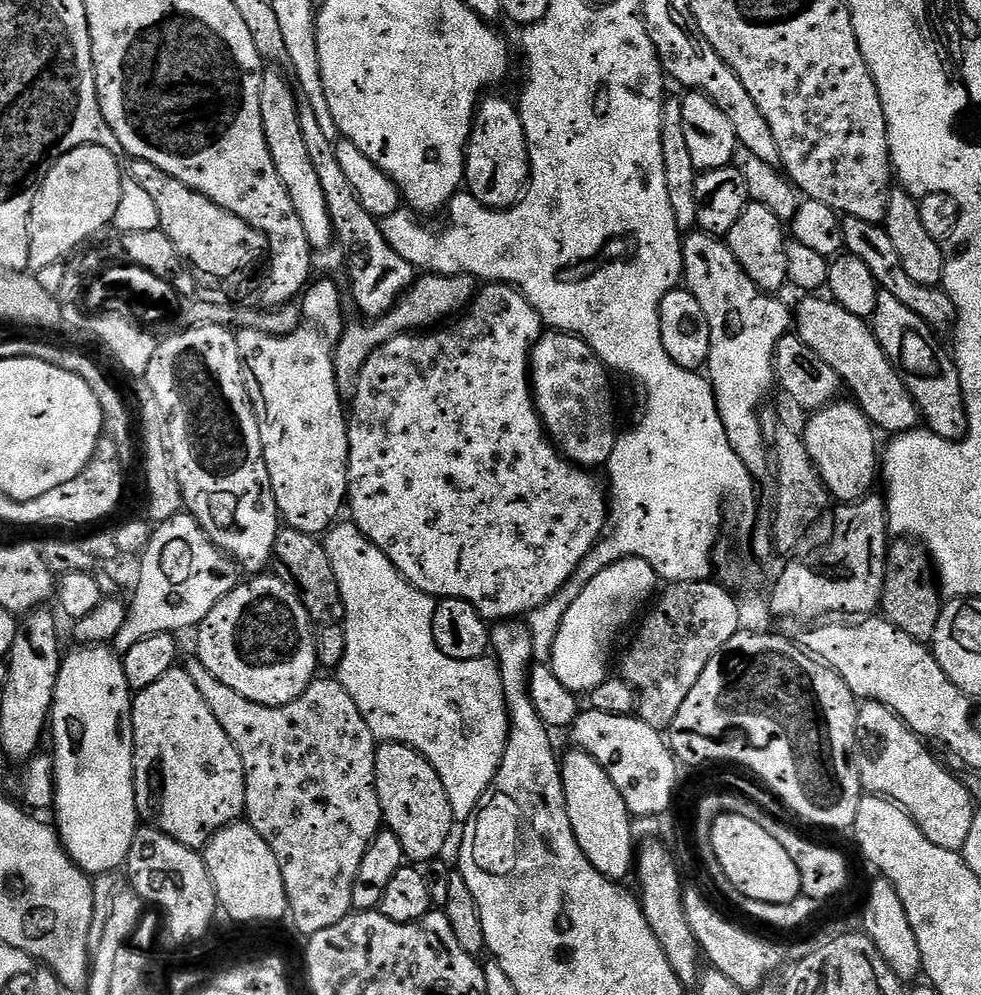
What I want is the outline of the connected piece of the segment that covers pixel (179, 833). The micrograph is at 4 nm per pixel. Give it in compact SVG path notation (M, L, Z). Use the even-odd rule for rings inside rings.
M180 666L172 668L154 686L146 686L133 695L132 729L136 814L145 825L155 825L170 838L182 842L182 846L203 850L214 834L245 815L246 774L242 758L187 670Z

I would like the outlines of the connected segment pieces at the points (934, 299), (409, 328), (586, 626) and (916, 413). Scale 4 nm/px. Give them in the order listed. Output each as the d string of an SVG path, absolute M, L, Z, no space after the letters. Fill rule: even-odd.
M844 216L843 221L844 246L847 255L862 258L862 262L866 262L866 266L870 266L870 274L874 274L877 284L883 291L894 294L894 298L898 298L898 302L910 306L910 310L914 310L914 314L921 316L930 325L951 325L955 321L956 307L943 287L931 288L914 282L914 278L910 278L910 274L906 274L906 270L902 270L902 258L898 258L898 250L894 250L894 242L890 242L890 234L886 229L879 224L862 222L862 218L857 216Z
M424 274L400 297L400 303L391 308L385 316L377 316L371 322L364 322L368 324L349 323L345 327L343 336L340 337L338 347L334 352L336 381L341 397L351 398L356 392L358 374L362 374L362 366L366 366L366 358L370 358L370 354L374 354L374 350L378 350L378 346L382 346L399 336L415 333L417 330L431 329L433 326L463 313L472 303L477 291L478 282L473 276Z
M629 556L627 560L614 562L609 568L599 572L584 587L570 610L559 617L560 629L552 640L550 667L562 686L577 694L590 694L598 686L602 686L604 680L609 679L608 663L612 660L616 635L632 619L635 621L645 605L657 595L656 584L658 585L656 569L650 566L650 562Z
M816 294L805 295L804 301L794 308L795 335L806 342L806 346L810 346L810 350L830 366L830 370L840 375L843 387L853 392L855 403L881 433L911 433L911 428L921 423L920 408L905 386L892 357L884 353L878 338L872 333L869 321L850 314L850 310L831 298L820 298Z

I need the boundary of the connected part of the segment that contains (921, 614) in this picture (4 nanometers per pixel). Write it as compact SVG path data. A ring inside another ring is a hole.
M896 538L889 543L884 563L884 592L880 595L880 608L883 619L891 622L898 630L910 634L910 638L921 642L931 641L940 621L942 593L932 558L919 540Z

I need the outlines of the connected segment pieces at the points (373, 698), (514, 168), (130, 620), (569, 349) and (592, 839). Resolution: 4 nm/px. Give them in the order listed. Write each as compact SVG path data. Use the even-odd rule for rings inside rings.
M351 522L337 523L323 537L322 543L330 562L334 566L334 574L338 578L338 590L342 594L342 602L344 603L346 650L338 669L338 679L341 686L346 690L346 694L350 694L350 698L354 698L354 706L358 706L358 714L362 714L362 718L366 718L366 726L370 726L370 730L378 742L409 744L411 748L418 750L428 759L430 766L434 766L434 770L438 770L438 778L442 778L442 786L446 786L446 794L450 798L453 821L471 821L475 817L476 809L480 807L480 800L486 794L486 790L492 786L494 778L498 774L498 766L504 757L506 742L508 741L508 708L504 705L503 699L500 698L480 700L480 672L476 669L478 667L477 661L446 658L446 654L442 654L442 650L438 650L432 633L437 601L412 585L397 570L394 562L390 562L390 558L386 558L386 554L382 554L382 550L378 550L378 546L374 546L374 542L370 542L360 534L355 524Z
M488 94L481 99L472 120L468 149L464 152L464 184L467 192L484 208L513 208L532 175L528 139L519 107L504 96Z
M187 514L155 525L138 561L140 577L136 580L136 597L130 600L126 622L122 622L122 630L118 630L114 641L115 651L120 654L154 634L181 634L187 628L199 628L206 614L218 606L223 596L234 591L238 583L236 561L207 536L193 516Z
M548 330L534 345L530 383L536 412L544 421L545 433L556 451L585 470L607 465L610 454L614 454L618 427L611 378L609 368L580 336Z
M571 751L565 756L563 753L560 777L566 794L566 810L570 814L570 826L574 826L578 846L582 846L582 854L586 854L586 858L590 858L590 866L594 866L594 870L598 870L600 874L611 880L627 881L628 872L630 876L634 868L634 844L632 848L634 817L629 812L622 794L618 794L618 786L614 786L614 782L610 782L610 774L606 774L606 770L602 770L602 766L594 758L590 758L588 752Z

